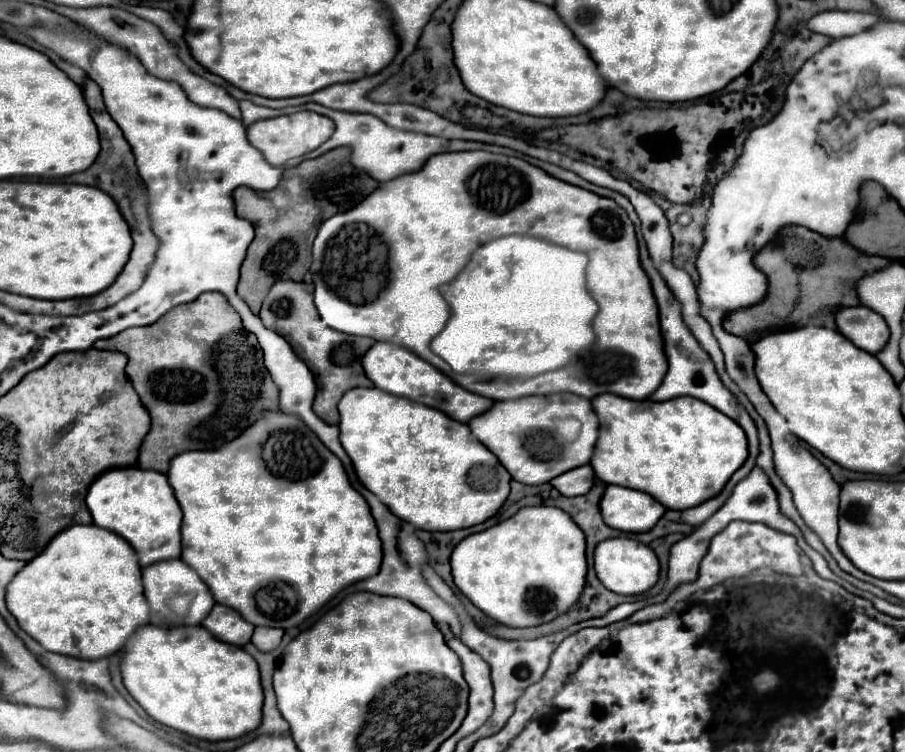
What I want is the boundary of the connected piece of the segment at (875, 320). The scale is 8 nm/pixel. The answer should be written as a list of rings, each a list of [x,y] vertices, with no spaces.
[[[861,305],[839,309],[835,319],[839,333],[867,353],[879,353],[879,349],[883,349],[883,345],[887,345],[889,341],[887,323],[869,307]]]

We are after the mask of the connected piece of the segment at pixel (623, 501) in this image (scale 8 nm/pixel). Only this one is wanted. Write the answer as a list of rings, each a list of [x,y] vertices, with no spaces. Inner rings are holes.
[[[607,485],[601,513],[609,527],[625,533],[645,533],[657,525],[665,507],[651,495],[619,485]]]

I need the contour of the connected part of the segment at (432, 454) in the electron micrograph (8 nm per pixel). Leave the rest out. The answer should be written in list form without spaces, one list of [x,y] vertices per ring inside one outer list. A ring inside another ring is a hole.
[[[357,387],[347,391],[339,401],[339,415],[339,439],[353,461],[357,477],[399,519],[425,531],[455,531],[483,523],[505,503],[511,475],[499,463],[499,459],[471,435],[471,429],[465,423],[459,423],[445,413],[411,399],[389,395],[377,387]]]

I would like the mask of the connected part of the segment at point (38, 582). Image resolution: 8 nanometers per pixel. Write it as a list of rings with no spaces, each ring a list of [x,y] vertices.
[[[73,525],[69,529],[65,529],[63,533],[59,533],[49,545],[47,549],[43,549],[43,553],[39,553],[39,557],[31,559],[15,577],[13,581],[7,585],[7,609],[17,617],[17,623],[19,627],[31,635],[43,649],[47,651],[55,651],[55,653],[61,653],[61,655],[71,655],[71,657],[77,657],[77,659],[103,659],[103,657],[111,657],[115,653],[119,653],[125,643],[131,639],[131,635],[149,623],[149,615],[151,615],[151,609],[147,605],[147,599],[143,597],[143,585],[141,585],[141,567],[139,567],[139,561],[135,557],[135,551],[131,549],[131,545],[127,545],[127,541],[123,541],[123,537],[107,531],[107,529],[99,529],[97,525]]]

